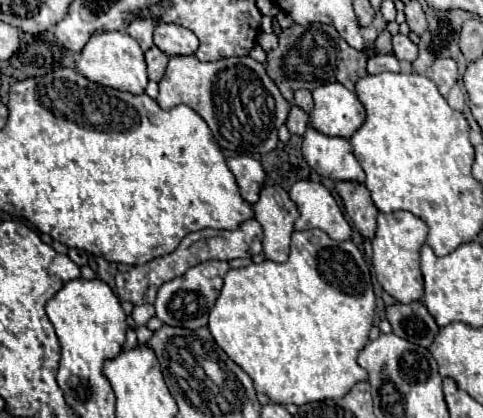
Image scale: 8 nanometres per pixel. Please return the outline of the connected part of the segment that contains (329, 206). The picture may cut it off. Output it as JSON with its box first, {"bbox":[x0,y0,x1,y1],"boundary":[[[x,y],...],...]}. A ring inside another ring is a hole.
{"bbox":[289,180,351,240],"boundary":[[[311,180],[295,182],[289,190],[289,196],[297,204],[301,214],[295,222],[295,230],[319,228],[333,240],[351,238],[351,226],[347,224],[341,208],[323,184]]]}

